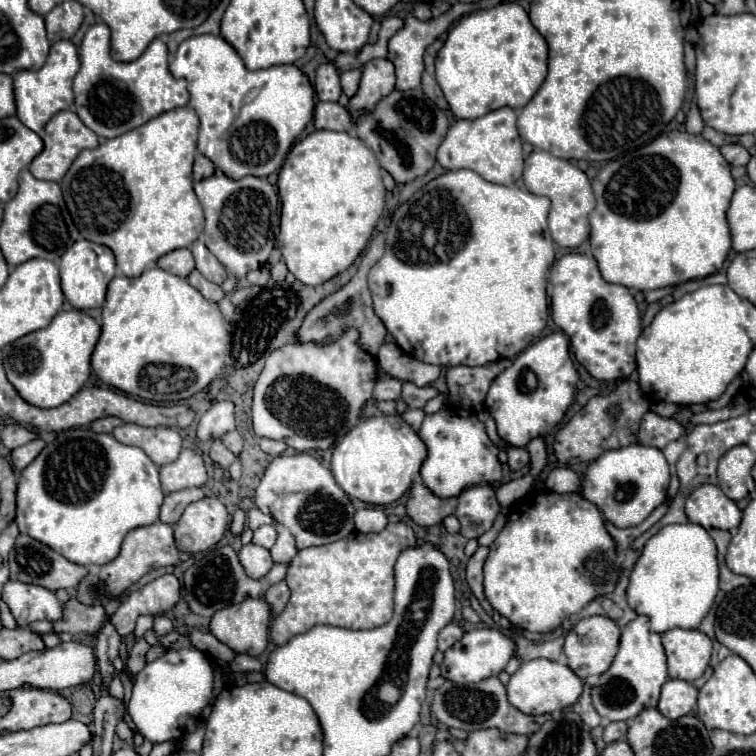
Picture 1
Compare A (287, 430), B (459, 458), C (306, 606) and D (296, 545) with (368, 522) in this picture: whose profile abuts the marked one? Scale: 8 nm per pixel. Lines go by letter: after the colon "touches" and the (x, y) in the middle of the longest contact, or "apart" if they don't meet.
A: apart
B: apart
C: touches (373, 532)
D: touches (353, 519)

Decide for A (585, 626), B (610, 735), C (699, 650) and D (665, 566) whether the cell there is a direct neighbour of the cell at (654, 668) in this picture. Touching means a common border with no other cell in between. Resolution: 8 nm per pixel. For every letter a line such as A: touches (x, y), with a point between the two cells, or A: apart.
A: touches (615, 654)
B: touches (615, 720)
C: touches (665, 655)
D: touches (649, 624)

